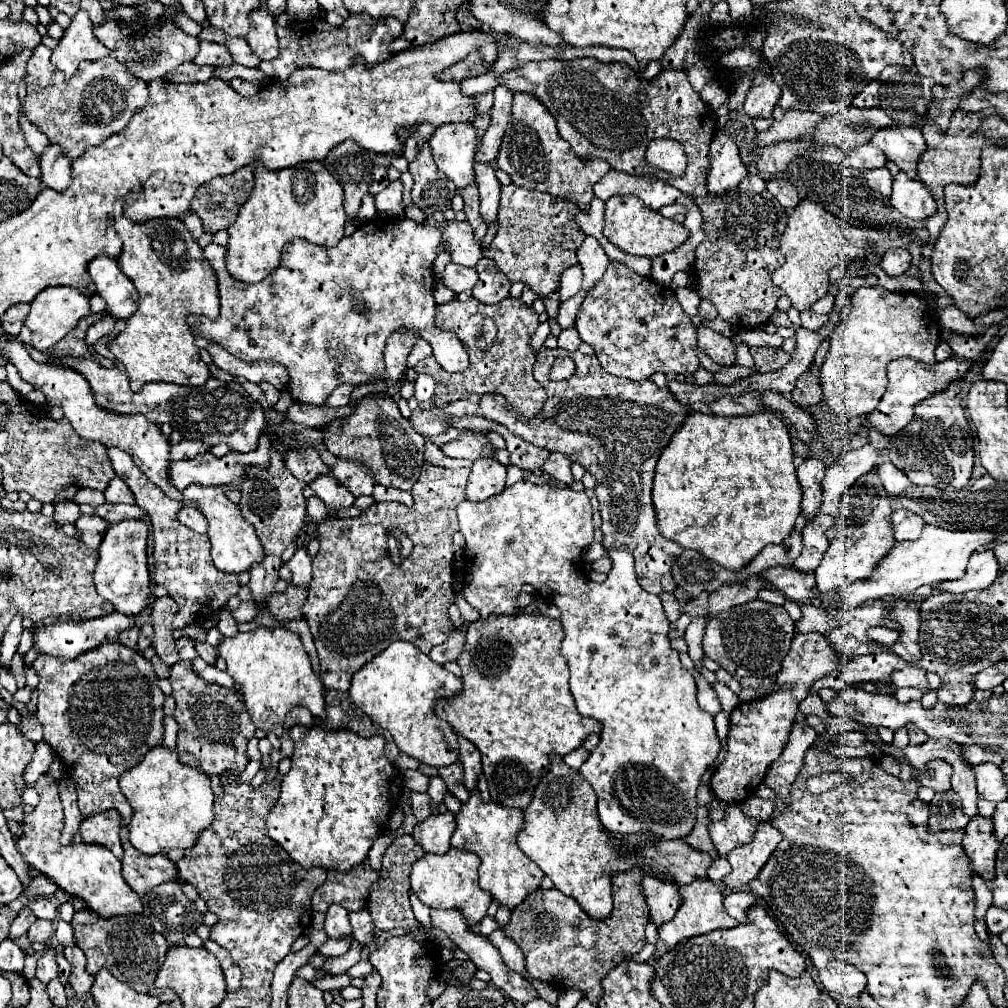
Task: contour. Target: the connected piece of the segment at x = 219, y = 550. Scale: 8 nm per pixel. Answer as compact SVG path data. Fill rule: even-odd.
M189 485L183 489L183 497L193 501L197 509L207 517L209 521L209 539L211 539L211 559L217 569L227 571L227 573L241 573L251 567L251 563L263 559L263 549L261 541L255 533L255 527L243 519L239 507L231 503L221 489L215 487L205 487L205 485Z

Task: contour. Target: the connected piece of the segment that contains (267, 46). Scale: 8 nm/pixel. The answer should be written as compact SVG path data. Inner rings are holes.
M265 5L248 16L251 19L252 30L247 33L247 43L261 61L271 61L277 57L277 35L275 35L275 17L267 13Z

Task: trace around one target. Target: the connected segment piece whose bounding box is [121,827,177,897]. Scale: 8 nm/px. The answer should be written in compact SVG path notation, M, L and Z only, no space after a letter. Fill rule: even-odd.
M127 827L121 829L121 841L123 841L123 849L125 849L123 877L137 895L143 897L155 885L177 879L177 865L167 857L167 853L157 853L157 855L139 853L129 843Z

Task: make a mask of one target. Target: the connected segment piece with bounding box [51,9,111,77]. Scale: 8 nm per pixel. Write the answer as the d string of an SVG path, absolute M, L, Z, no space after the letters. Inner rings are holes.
M79 9L77 15L71 19L71 25L59 39L57 47L53 49L51 63L67 77L71 77L77 71L79 61L95 61L107 55L111 55L111 51L103 47L103 43L97 41L97 37L93 35L93 23L87 11Z

